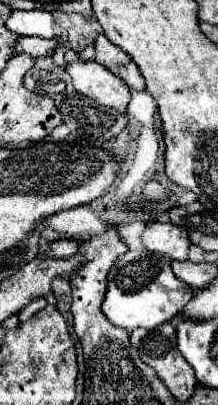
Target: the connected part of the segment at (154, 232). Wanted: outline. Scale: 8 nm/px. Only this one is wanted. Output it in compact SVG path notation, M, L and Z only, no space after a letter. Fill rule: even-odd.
M150 221L144 225L142 231L142 243L146 249L154 253L162 253L174 261L188 259L190 239L186 229L174 225L174 223L162 223L162 221Z

